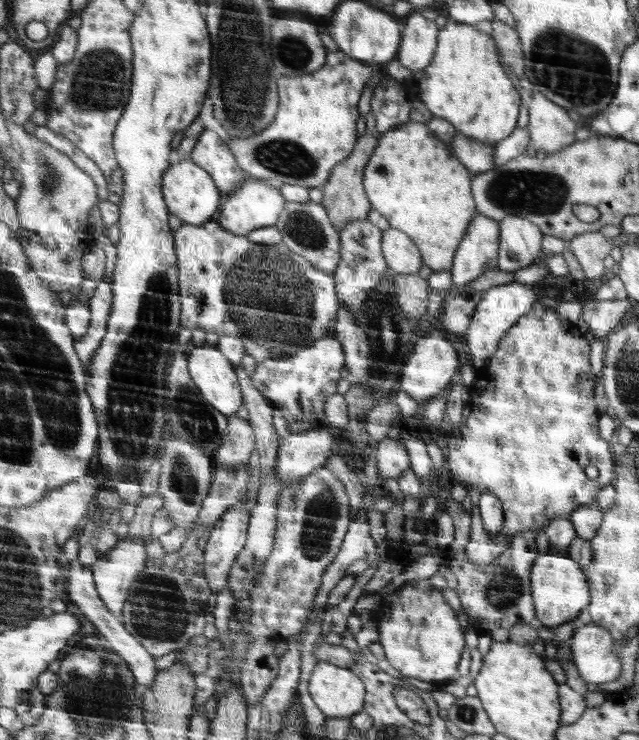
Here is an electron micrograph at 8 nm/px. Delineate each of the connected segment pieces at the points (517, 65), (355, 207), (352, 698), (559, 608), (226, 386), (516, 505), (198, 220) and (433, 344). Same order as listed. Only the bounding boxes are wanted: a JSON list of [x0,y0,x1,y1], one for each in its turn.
[[487,19,524,79],[320,129,382,232],[308,661,364,718],[532,549,590,629],[188,344,245,416],[448,302,617,567],[165,158,220,226],[400,334,458,405]]

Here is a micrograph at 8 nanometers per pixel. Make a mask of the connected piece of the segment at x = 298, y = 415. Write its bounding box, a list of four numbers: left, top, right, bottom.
[251,334,344,439]

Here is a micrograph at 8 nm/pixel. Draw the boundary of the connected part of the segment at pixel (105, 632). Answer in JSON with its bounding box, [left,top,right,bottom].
[67,559,160,689]

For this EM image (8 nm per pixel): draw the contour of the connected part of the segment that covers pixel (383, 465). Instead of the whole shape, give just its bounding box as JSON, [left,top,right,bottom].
[376,436,412,483]

